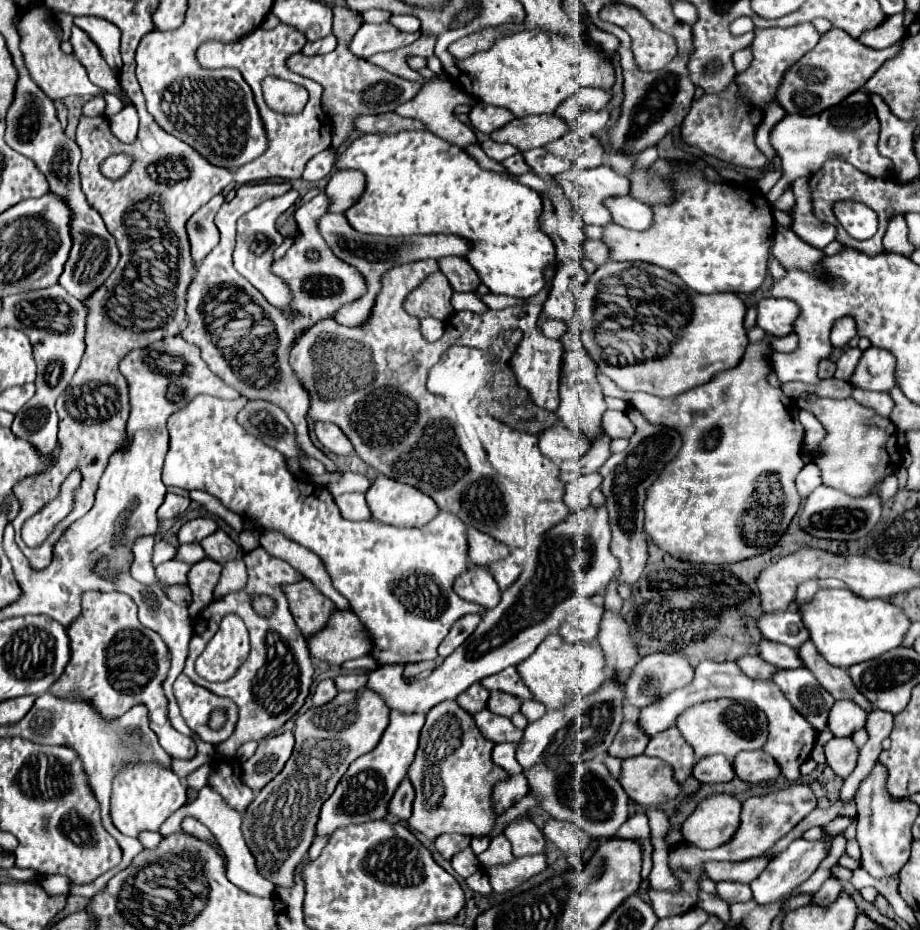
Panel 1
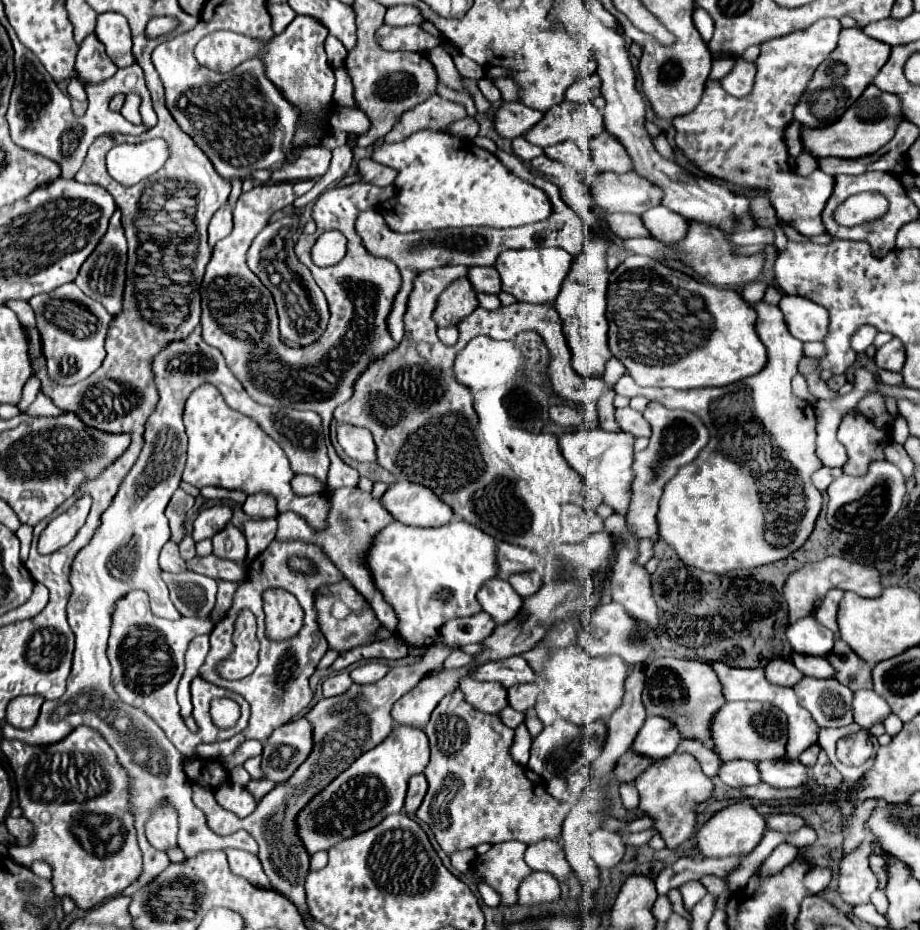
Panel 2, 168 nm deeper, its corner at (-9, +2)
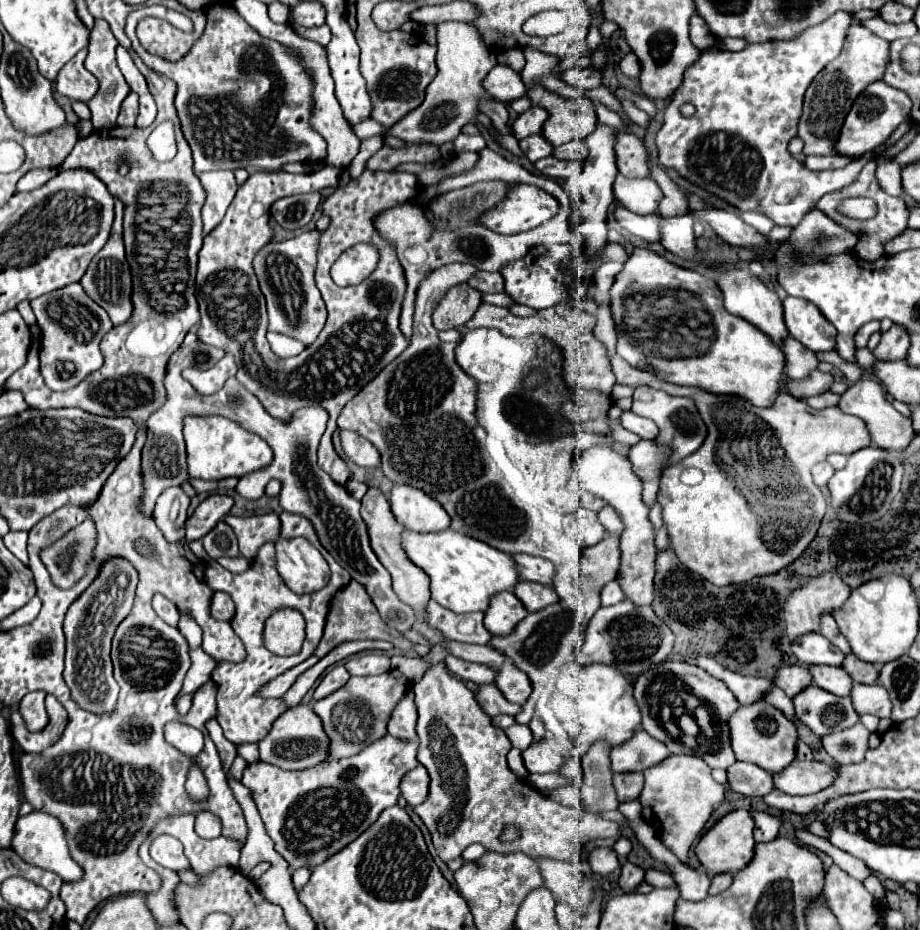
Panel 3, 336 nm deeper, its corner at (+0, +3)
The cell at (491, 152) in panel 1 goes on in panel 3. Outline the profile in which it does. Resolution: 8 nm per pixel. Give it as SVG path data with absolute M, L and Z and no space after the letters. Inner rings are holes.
M541 134L527 136L525 140L519 140L519 148L527 156L529 162L537 162L545 156L551 156L551 150L553 150L553 146Z

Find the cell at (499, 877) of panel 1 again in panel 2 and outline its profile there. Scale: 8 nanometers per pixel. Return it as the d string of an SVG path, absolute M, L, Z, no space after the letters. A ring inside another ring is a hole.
M532 873L526 877L526 881L520 885L520 905L538 905L538 903L552 903L560 899L560 887L550 873Z

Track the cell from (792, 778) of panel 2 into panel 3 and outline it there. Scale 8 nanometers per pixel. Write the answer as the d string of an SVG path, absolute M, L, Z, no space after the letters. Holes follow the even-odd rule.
M795 760L785 768L785 772L777 772L773 776L773 784L781 792L789 794L815 794L827 788L835 778L835 768L827 766L825 762L799 762Z

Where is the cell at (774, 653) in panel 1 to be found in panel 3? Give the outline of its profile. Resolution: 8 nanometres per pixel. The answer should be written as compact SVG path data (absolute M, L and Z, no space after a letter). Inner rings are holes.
M811 664L807 668L813 676L815 686L819 686L827 692L833 692L837 696L849 696L853 682L851 682L849 674L843 672L843 668L829 668L823 664Z

